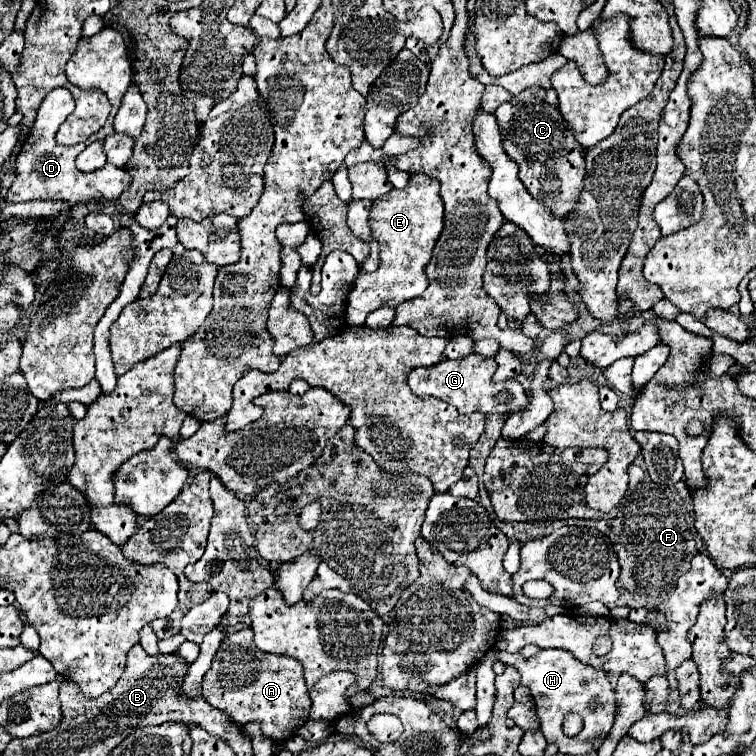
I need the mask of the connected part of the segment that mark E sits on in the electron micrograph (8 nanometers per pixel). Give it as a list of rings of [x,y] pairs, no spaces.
[[[413,174],[409,184],[403,190],[391,190],[377,198],[373,202],[371,210],[371,228],[373,228],[373,238],[381,246],[381,264],[373,274],[359,274],[355,280],[355,286],[349,294],[349,304],[347,304],[347,324],[349,326],[359,326],[365,322],[367,314],[381,306],[399,306],[405,300],[411,300],[413,296],[421,296],[425,288],[429,286],[429,278],[425,274],[425,268],[431,260],[431,252],[435,248],[435,242],[441,234],[443,228],[443,200],[439,196],[439,182],[435,178],[429,178],[425,174]]]

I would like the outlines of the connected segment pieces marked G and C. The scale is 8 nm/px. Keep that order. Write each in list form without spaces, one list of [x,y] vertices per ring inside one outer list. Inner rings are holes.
[[[469,354],[461,360],[443,360],[431,368],[415,368],[409,374],[407,384],[409,384],[409,388],[413,388],[413,392],[417,396],[435,396],[447,404],[453,404],[461,414],[471,414],[471,412],[509,414],[509,412],[525,408],[529,404],[529,398],[527,398],[523,386],[517,380],[495,382],[493,380],[495,368],[497,368],[497,364],[493,358]],[[503,390],[509,392],[509,398],[505,402],[497,402],[497,394]]]
[[[505,102],[495,112],[501,140],[507,156],[519,166],[519,180],[541,200],[555,216],[563,218],[573,214],[585,178],[585,148],[577,144],[573,130],[565,124],[557,106],[547,102],[539,104],[511,104]]]

